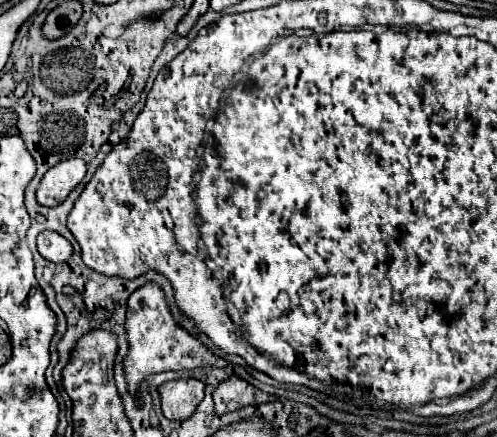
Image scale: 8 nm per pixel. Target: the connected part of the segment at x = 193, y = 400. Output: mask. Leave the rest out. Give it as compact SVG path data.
M172 380L158 388L162 412L170 420L186 420L194 414L204 398L204 384L200 380Z

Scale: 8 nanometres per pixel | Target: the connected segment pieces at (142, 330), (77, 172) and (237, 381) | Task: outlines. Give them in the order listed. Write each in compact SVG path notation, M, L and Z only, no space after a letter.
M156 282L138 288L128 298L126 332L128 332L130 352L124 360L124 370L126 370L126 380L130 384L130 392L136 392L138 384L144 378L158 374L162 370L194 370L194 368L224 364L224 358L214 356L208 346L204 346L196 336L188 334L182 326L178 326L178 322L170 314L164 292Z
M80 158L62 160L50 168L40 180L36 198L42 206L60 206L66 196L82 182L86 174L86 162Z
M230 376L228 380L220 382L220 386L212 394L216 404L216 414L222 416L226 412L258 404L258 394L260 392L240 376Z

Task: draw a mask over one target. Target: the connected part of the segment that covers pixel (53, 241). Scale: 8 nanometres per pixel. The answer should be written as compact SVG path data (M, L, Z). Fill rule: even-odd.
M46 230L38 236L38 252L46 260L60 264L60 262L66 262L72 256L72 244L64 236Z

